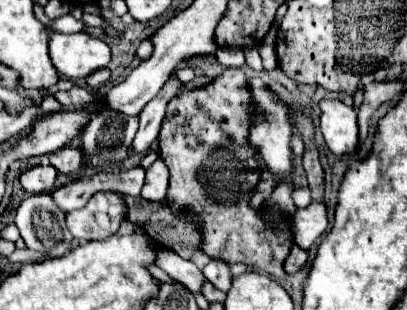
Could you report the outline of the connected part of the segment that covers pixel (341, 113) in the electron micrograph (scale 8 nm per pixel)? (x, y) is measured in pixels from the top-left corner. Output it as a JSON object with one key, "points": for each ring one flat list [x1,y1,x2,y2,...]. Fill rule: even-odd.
{"points":[[321,99,321,133,325,145,333,155,357,151,357,125,355,109,347,107,341,99]]}

